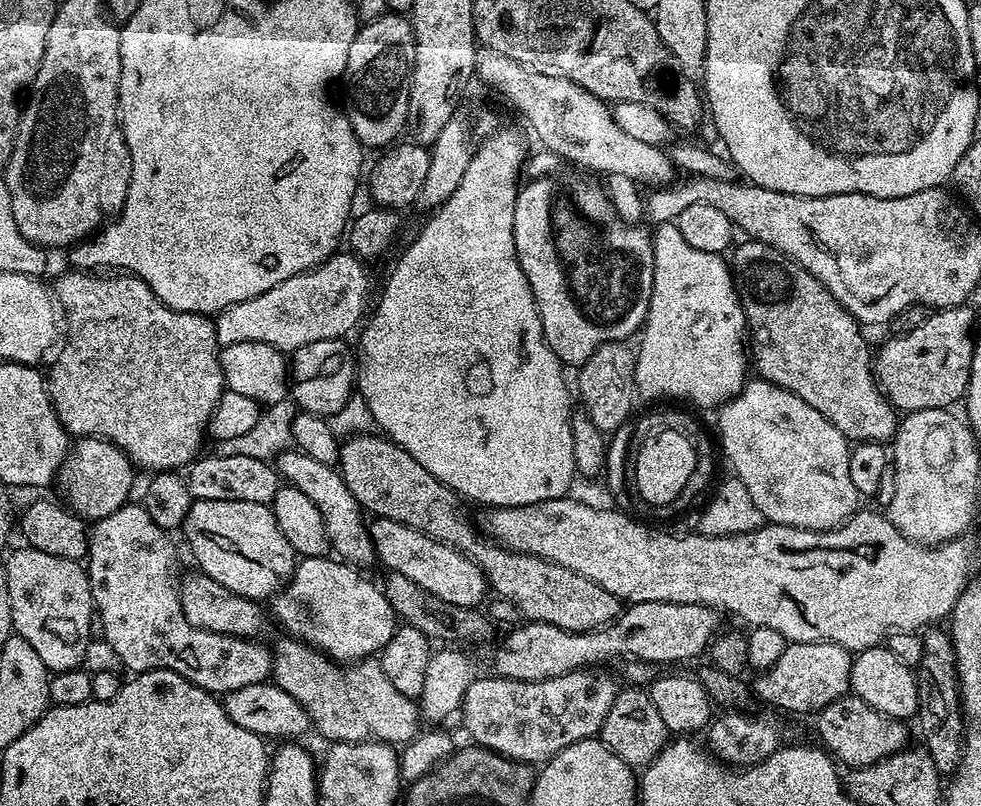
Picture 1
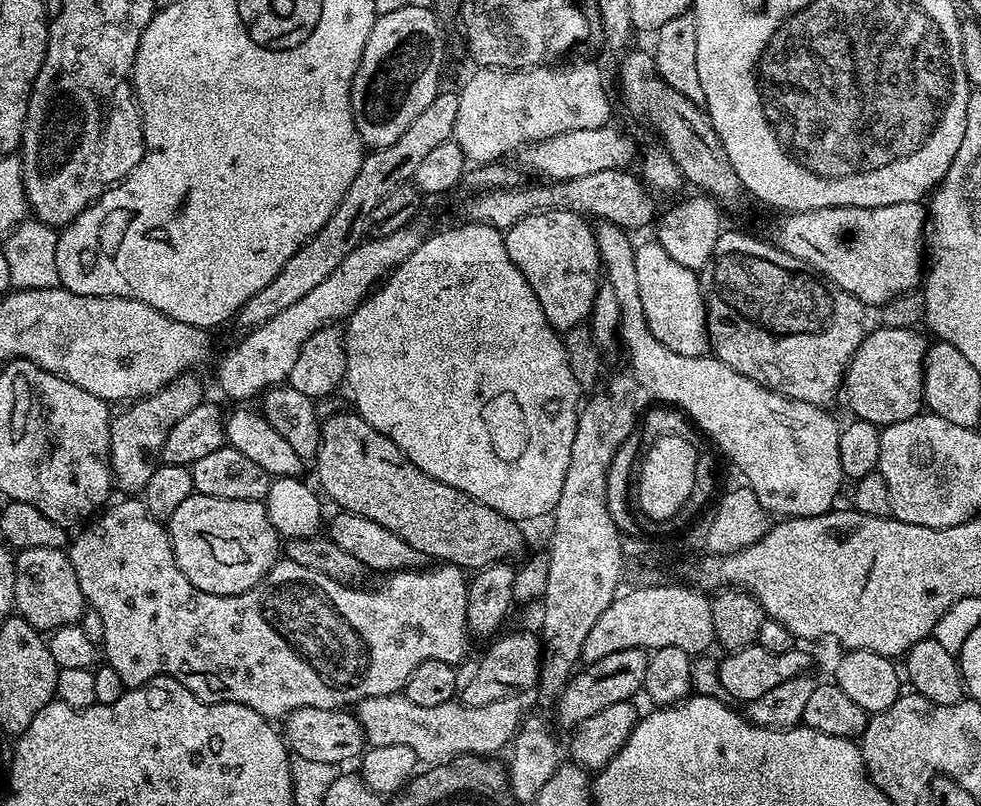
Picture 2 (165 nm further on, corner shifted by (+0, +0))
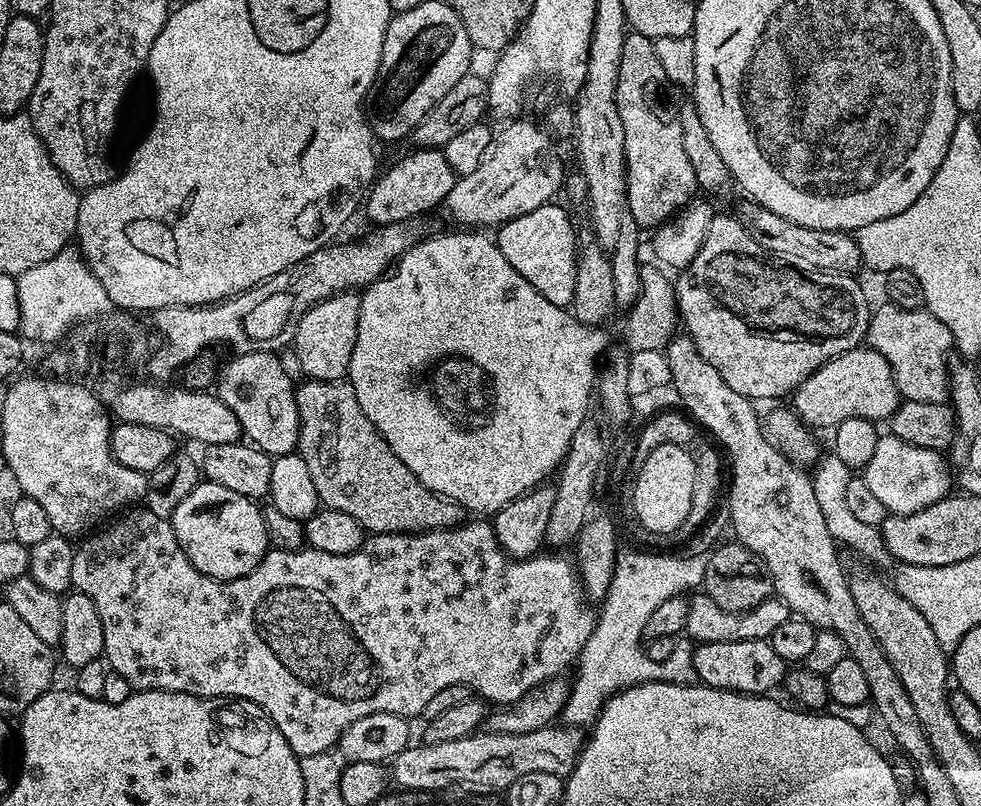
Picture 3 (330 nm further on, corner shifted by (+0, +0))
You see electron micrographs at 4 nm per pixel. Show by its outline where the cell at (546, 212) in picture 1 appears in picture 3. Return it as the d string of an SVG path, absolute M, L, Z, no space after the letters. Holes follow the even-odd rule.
M549 202L538 206L538 210L530 210L530 214L522 214L513 220L507 220L505 224L499 225L494 239L496 245L502 250L506 262L542 294L542 298L554 302L554 306L568 308L574 298L574 274L576 273L576 254L578 251L578 239L576 240L576 228L572 225L572 220L568 217L568 212L564 208L559 208L556 202Z

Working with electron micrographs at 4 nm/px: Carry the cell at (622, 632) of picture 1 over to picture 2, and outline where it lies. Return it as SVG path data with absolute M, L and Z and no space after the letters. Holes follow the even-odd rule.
M512 632L509 636L500 634L491 641L492 644L484 652L484 657L476 664L476 669L472 672L472 677L468 681L463 681L458 692L459 703L473 708L474 706L490 706L490 702L498 702L507 696L516 696L524 692L527 688L535 689L540 678L540 661L542 659L542 640L539 635L532 632Z

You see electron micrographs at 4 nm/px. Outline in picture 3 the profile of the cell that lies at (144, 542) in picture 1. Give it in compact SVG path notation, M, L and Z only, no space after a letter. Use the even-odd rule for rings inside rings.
M128 510L119 518L113 519L105 532L97 531L95 534L88 534L83 537L75 545L74 548L74 570L72 571L72 588L78 592L84 592L88 595L94 606L97 607L98 616L102 622L102 634L104 635L104 650L103 659L106 661L107 667L113 672L122 674L122 678L126 678L126 682L132 684L133 689L136 690L152 690L156 689L161 692L185 692L191 696L202 696L205 698L227 698L232 702L244 702L240 700L249 700L252 704L257 704L259 711L267 716L277 730L282 734L282 738L286 738L286 742L290 742L290 750L294 750L294 754L298 757L306 755L322 754L329 750L335 749L340 742L340 735L344 733L346 728L349 728L354 722L358 722L358 718L366 718L375 712L385 712L386 714L394 714L395 716L402 716L405 718L419 717L426 710L426 702L430 702L430 698L434 698L434 694L438 694L438 690L446 690L446 686L458 686L464 684L473 693L479 694L489 705L492 706L507 706L509 704L516 704L522 699L524 695L530 691L531 688L537 688L539 684L545 684L547 680L553 680L555 676L567 673L579 661L580 652L584 649L584 643L590 638L590 634L596 626L597 613L592 610L586 599L586 593L580 583L578 569L571 559L568 560L562 556L564 554L548 554L552 556L544 556L545 554L537 554L528 557L527 560L513 560L511 556L505 554L498 542L498 538L494 534L491 523L484 518L472 518L462 524L457 524L455 528L443 528L442 530L434 530L433 532L382 532L379 534L372 534L364 541L363 548L360 548L354 554L326 554L317 548L303 547L296 552L287 552L286 550L278 550L272 548L262 558L262 562L254 569L250 570L250 574L246 574L242 578L234 578L233 580L215 580L206 574L202 574L195 566L188 561L186 554L182 550L182 546L178 542L178 538L172 529L171 519L163 520L158 518L158 514L141 510L141 512L132 512L136 510Z

